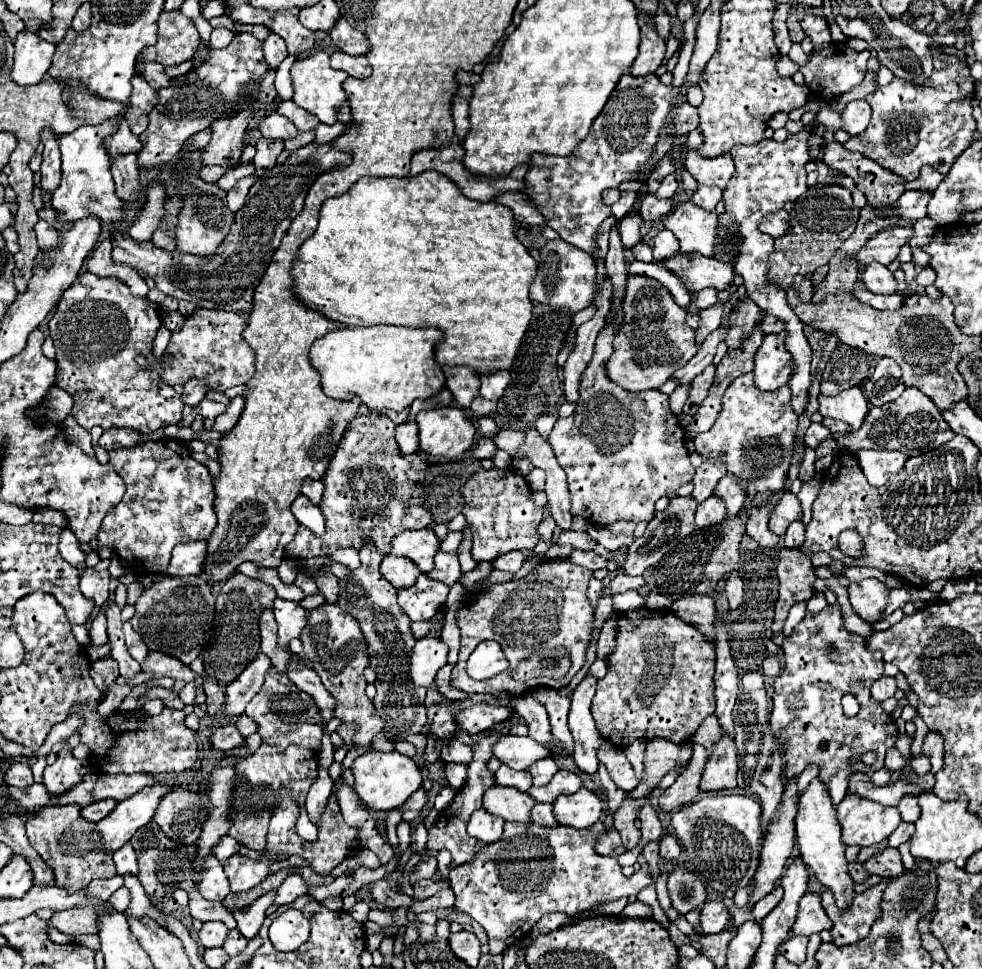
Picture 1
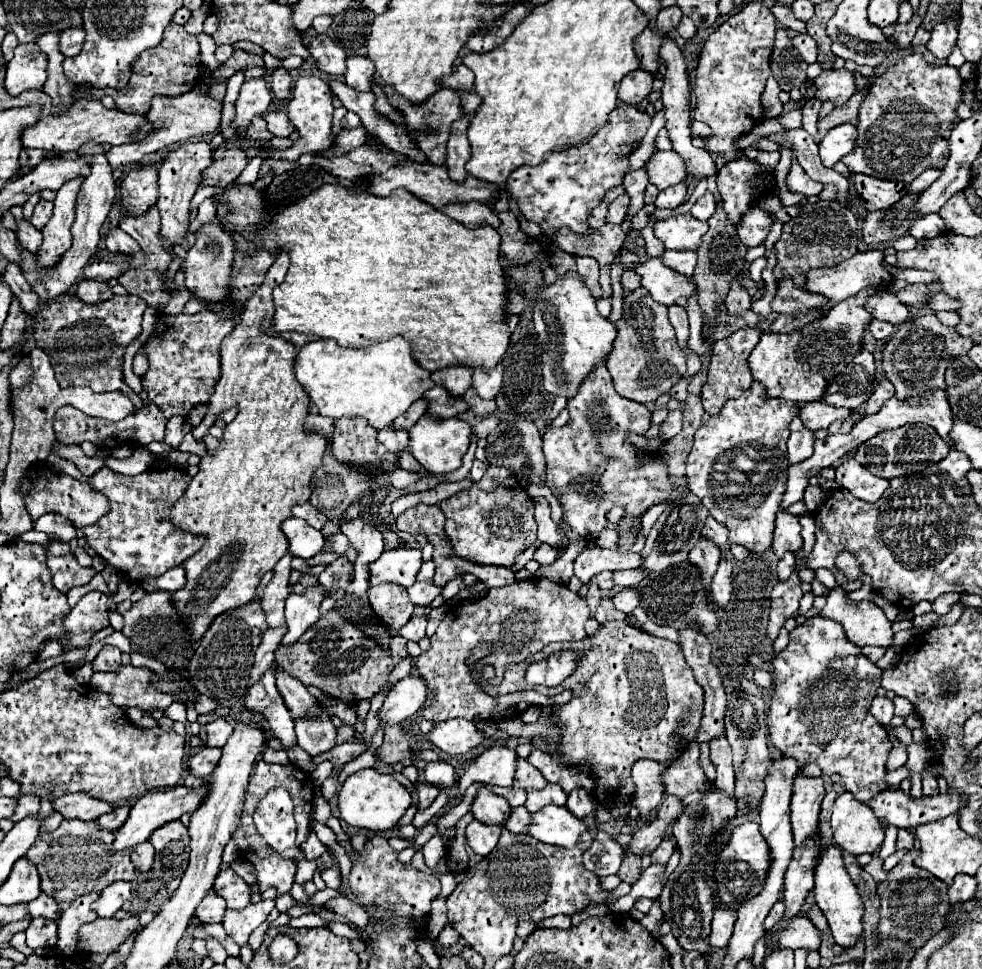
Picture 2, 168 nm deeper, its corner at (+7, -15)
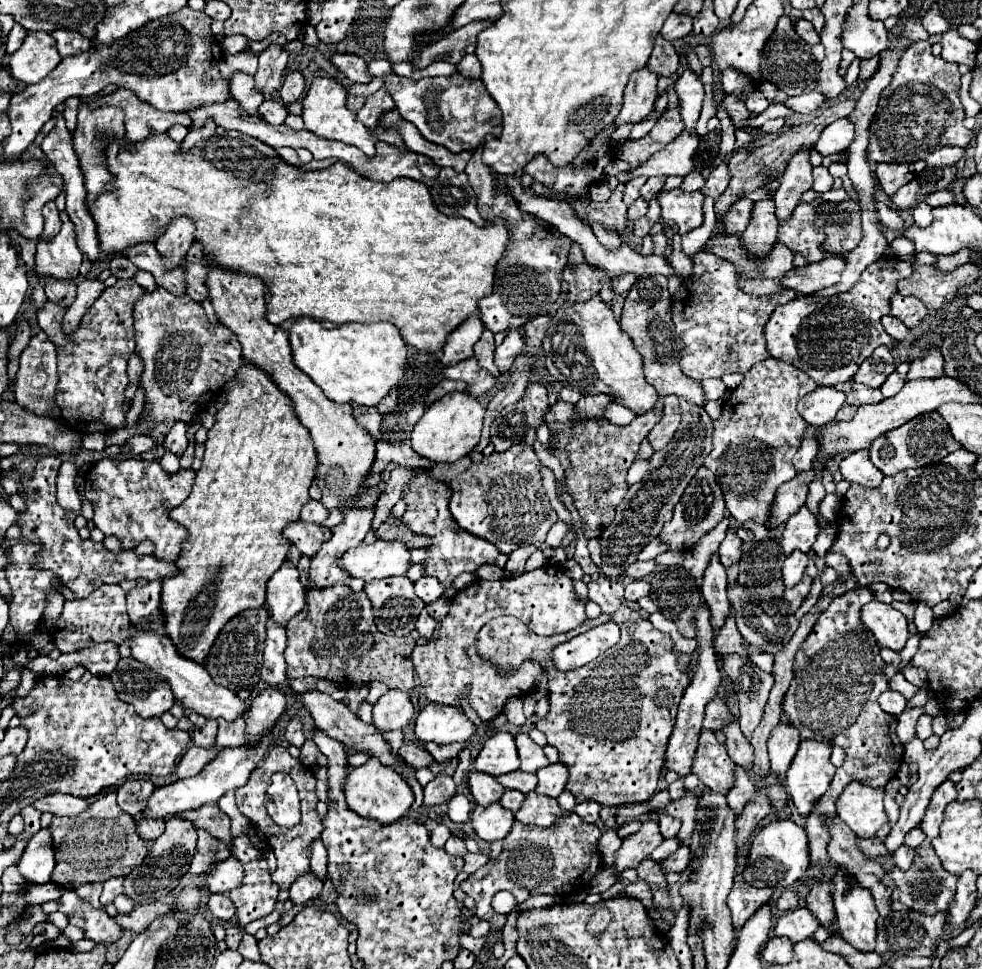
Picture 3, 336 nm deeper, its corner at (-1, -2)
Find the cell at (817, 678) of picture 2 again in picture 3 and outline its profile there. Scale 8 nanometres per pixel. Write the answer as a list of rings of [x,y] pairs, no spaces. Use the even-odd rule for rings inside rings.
[[[857,585],[831,601],[795,655],[795,677],[783,699],[783,713],[787,721],[799,729],[801,739],[839,745],[845,751],[845,761],[837,767],[827,793],[807,817],[805,833],[809,839],[811,867],[825,867],[831,861],[827,853],[831,841],[827,821],[835,819],[835,801],[843,787],[853,779],[871,787],[885,787],[903,763],[903,745],[895,733],[897,719],[887,715],[877,703],[877,697],[889,689],[883,673],[885,661],[879,655],[875,637],[859,621],[859,609],[871,599],[869,587]]]

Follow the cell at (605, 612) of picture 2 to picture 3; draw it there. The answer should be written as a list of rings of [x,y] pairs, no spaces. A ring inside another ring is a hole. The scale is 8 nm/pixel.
[[[605,575],[589,583],[589,599],[595,601],[603,613],[613,613],[627,601],[623,595],[623,583]]]

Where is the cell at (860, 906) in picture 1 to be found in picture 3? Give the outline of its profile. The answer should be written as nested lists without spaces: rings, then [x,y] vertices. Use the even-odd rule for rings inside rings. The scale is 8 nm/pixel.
[[[817,883],[807,899],[807,907],[813,911],[813,915],[821,921],[825,929],[829,929],[835,921],[835,909],[833,909],[833,897],[831,897],[831,885],[829,883]]]

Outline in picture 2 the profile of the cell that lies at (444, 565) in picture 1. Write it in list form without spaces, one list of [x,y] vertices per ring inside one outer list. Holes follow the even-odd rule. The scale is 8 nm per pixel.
[[[415,582],[409,588],[409,596],[415,606],[429,606],[433,602],[433,598],[437,598],[439,594],[441,594],[441,588],[433,586],[431,582]]]

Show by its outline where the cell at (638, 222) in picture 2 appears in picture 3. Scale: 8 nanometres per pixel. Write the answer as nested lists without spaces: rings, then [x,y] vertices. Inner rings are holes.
[[[639,197],[633,205],[629,205],[629,211],[627,211],[627,217],[631,219],[631,221],[637,221],[637,219],[641,219],[645,213],[647,213],[647,201],[643,199],[643,197]]]

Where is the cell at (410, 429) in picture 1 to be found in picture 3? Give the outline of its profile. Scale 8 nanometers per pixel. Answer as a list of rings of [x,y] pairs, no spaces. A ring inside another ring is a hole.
[[[393,391],[387,399],[383,399],[383,403],[379,403],[379,405],[377,405],[377,409],[379,409],[379,413],[381,413],[381,415],[393,413],[397,407],[399,407],[399,395],[397,395],[397,391]]]

